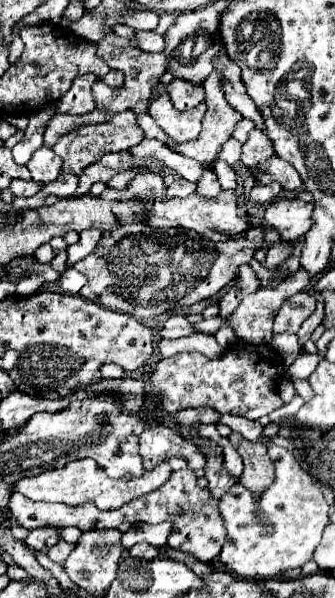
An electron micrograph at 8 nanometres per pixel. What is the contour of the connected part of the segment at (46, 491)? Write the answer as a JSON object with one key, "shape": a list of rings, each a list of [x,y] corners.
{"shape":[[[72,460],[62,468],[54,468],[48,472],[42,472],[38,476],[32,478],[22,478],[20,482],[16,482],[16,492],[22,492],[24,496],[28,496],[30,500],[46,500],[46,502],[64,502],[70,506],[78,506],[84,502],[94,502],[96,508],[100,510],[110,510],[110,508],[120,508],[122,504],[126,504],[132,498],[144,496],[152,490],[158,490],[158,486],[166,484],[168,478],[172,474],[172,468],[168,466],[168,462],[160,462],[154,470],[144,470],[144,476],[136,478],[106,478],[104,470],[98,468],[98,464],[94,460]]]}

